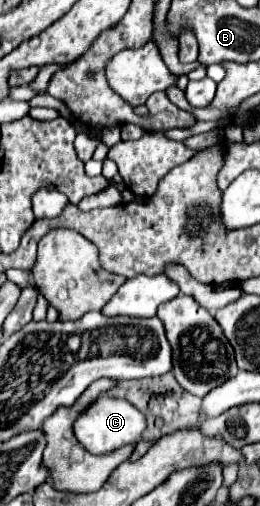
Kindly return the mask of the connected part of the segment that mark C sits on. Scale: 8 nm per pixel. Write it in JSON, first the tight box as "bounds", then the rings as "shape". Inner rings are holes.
{"bounds":[73,396,147,454],"shape":[[[101,396],[87,408],[87,412],[83,412],[83,416],[79,416],[73,428],[75,428],[77,440],[91,454],[109,454],[111,450],[137,444],[145,432],[145,424],[147,424],[145,416],[139,410],[135,410],[135,406],[131,406],[127,400]]]}

